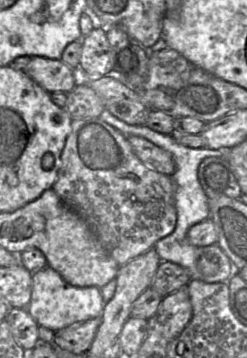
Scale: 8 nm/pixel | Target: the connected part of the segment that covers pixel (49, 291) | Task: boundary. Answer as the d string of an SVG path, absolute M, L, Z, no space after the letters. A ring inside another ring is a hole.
M48 265L33 272L31 299L26 309L39 326L57 332L89 319L101 317L104 305L101 289L98 287L72 286Z

